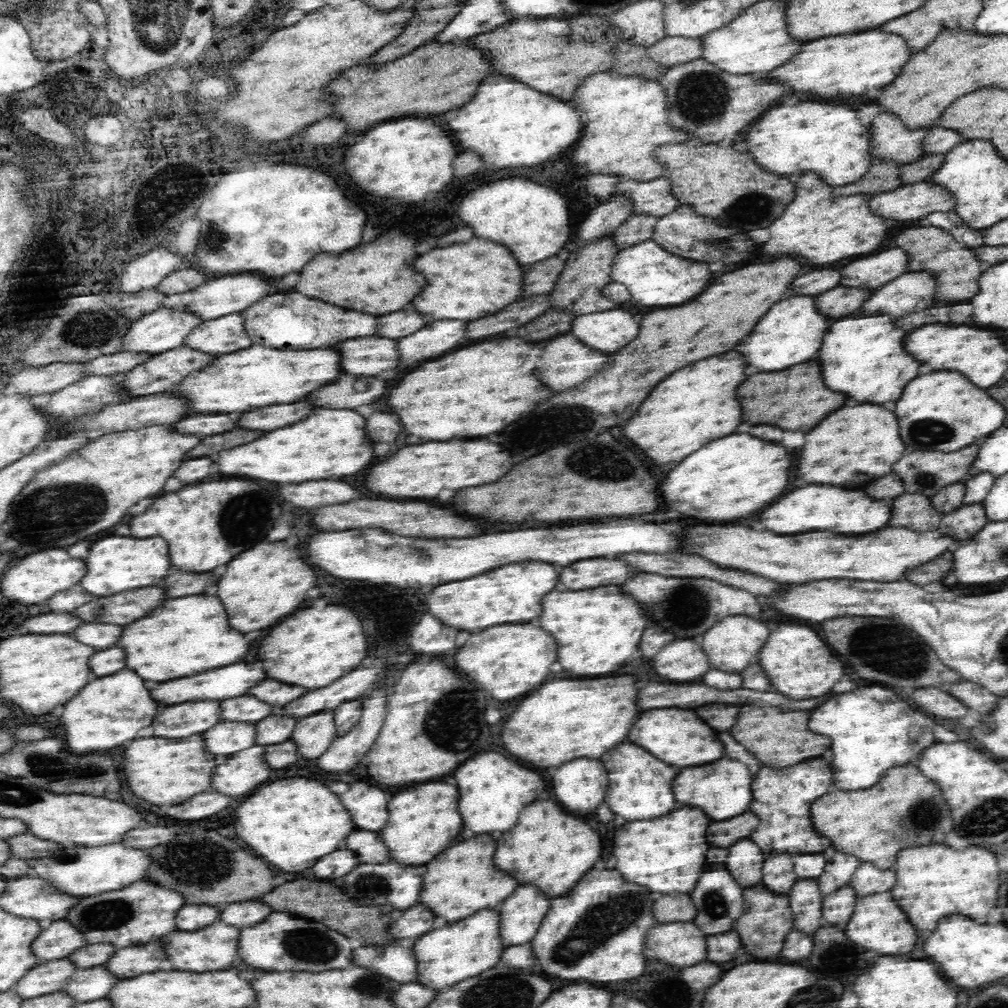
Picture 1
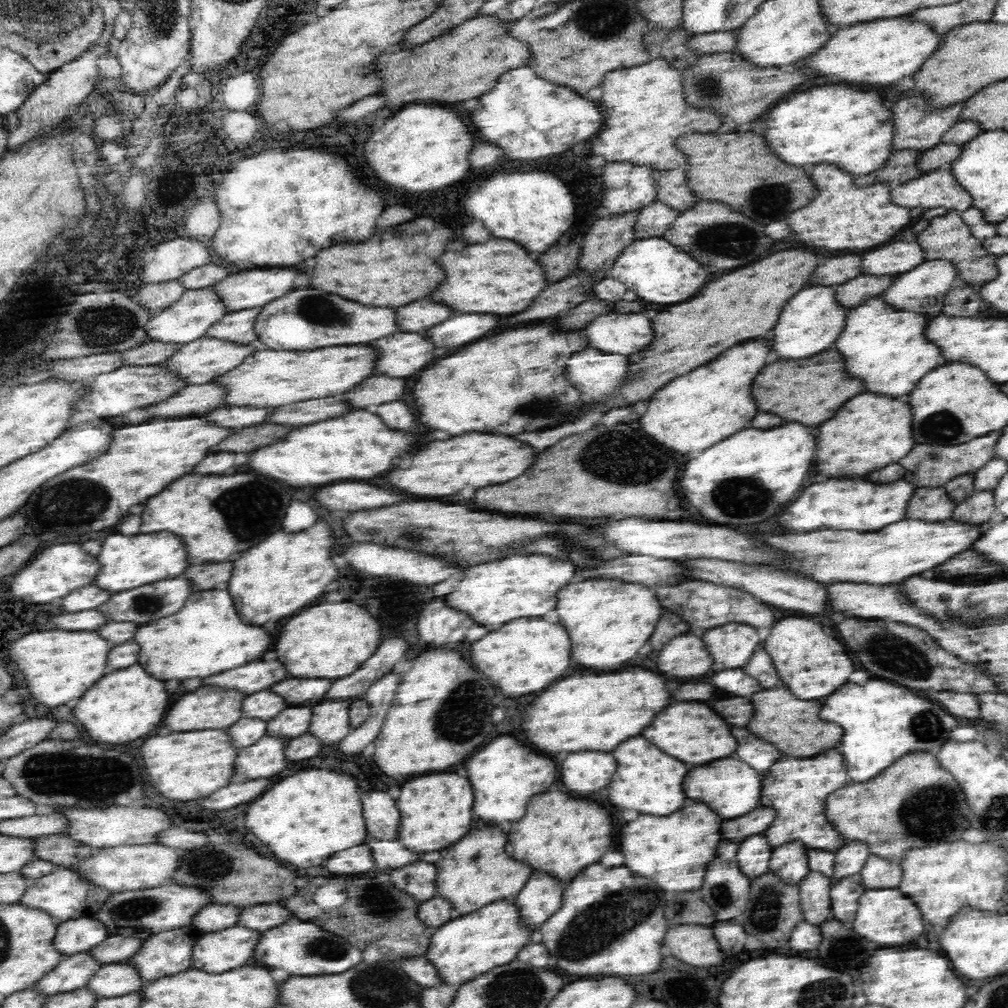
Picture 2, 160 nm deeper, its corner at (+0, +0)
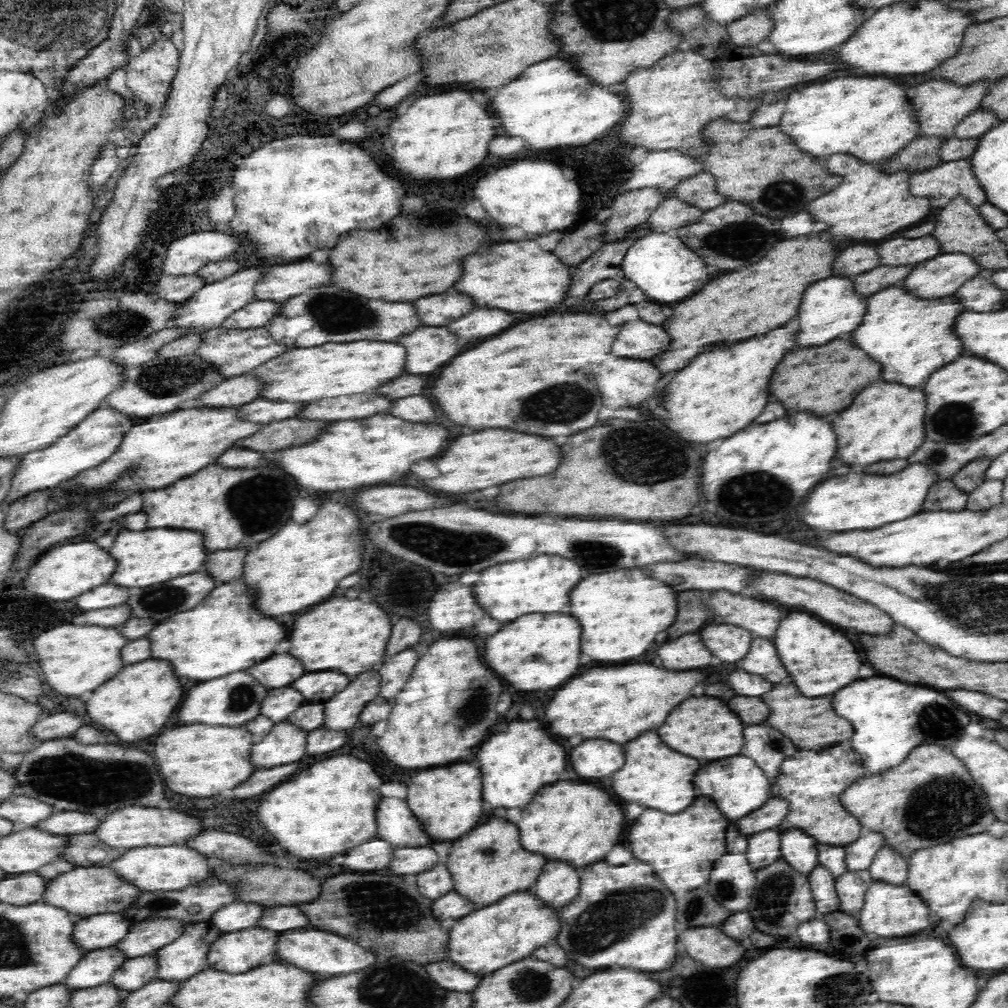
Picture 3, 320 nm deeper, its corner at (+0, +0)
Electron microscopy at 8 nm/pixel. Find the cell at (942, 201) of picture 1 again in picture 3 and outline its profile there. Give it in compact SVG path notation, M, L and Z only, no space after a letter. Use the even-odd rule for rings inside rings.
M970 157L953 162L943 162L939 166L913 174L910 180L910 193L915 197L929 199L946 196L951 200L966 197L970 205L979 207L986 202L986 193L976 182L971 172Z

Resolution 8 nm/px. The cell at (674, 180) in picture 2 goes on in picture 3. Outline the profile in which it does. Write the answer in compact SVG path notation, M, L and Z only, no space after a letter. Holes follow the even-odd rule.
M704 171L682 179L674 188L674 196L703 211L730 203L731 200L720 195L714 186L714 178Z

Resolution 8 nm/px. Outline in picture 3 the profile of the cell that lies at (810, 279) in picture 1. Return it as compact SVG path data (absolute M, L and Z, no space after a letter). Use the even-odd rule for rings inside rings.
M856 243L846 247L838 258L834 260L832 274L834 276L854 277L852 274L862 274L877 267L878 264L878 244L864 245Z

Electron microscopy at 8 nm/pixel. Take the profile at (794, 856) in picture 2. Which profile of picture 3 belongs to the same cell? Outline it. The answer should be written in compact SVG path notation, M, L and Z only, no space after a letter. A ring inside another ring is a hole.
M788 829L782 832L780 838L780 853L782 859L788 861L788 865L794 871L809 874L818 864L818 848L814 838L802 831L802 829Z

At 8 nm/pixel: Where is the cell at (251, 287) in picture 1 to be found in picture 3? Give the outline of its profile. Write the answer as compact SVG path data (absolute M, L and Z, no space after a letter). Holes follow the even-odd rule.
M310 258L266 269L251 288L254 300L282 303L302 292L330 286L330 266L316 264Z

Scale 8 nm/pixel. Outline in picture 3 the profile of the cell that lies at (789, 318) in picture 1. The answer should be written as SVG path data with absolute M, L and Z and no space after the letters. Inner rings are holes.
M830 276L826 280L820 280L812 284L804 298L802 306L798 312L800 318L800 330L798 330L798 346L822 346L828 344L836 338L842 338L844 334L854 332L854 326L862 322L863 315L866 314L867 298L864 298L854 289L854 279L852 277L842 278L842 276Z

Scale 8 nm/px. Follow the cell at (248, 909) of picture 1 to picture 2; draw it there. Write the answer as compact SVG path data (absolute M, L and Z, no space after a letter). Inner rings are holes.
M280 903L258 904L250 908L242 907L239 911L238 926L246 926L250 930L270 930L270 926L278 926L278 922L286 922L293 917L292 912Z

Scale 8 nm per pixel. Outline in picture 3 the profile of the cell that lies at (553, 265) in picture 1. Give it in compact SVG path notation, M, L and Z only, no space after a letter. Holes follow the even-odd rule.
M588 220L582 222L582 226L576 225L570 234L564 234L554 254L568 266L578 266L584 262L593 252L596 252L602 244L604 221Z

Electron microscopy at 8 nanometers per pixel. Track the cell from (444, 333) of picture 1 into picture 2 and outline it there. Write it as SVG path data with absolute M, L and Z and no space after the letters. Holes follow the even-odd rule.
M454 314L442 324L428 330L428 338L444 350L466 346L472 340L484 338L500 324L500 316L492 314Z

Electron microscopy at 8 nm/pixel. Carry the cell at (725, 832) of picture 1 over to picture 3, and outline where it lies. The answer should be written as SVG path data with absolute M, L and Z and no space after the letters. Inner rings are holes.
M770 798L762 808L748 814L746 818L740 818L736 824L740 826L742 834L756 834L768 828L778 828L782 818L786 818L786 810L790 810L790 806L786 806L784 798Z

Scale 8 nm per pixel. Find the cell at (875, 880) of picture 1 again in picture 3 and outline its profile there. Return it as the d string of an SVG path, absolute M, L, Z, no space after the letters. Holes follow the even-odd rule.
M888 845L876 852L870 864L870 875L874 881L884 881L891 885L904 885L908 874L907 857L894 852Z

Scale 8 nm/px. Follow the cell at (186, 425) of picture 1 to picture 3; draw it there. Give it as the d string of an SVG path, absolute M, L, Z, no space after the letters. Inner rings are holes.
M254 400L250 404L240 406L242 418L256 422L256 424L268 424L274 420L294 418L298 410L302 410L302 402L270 402L270 400Z

